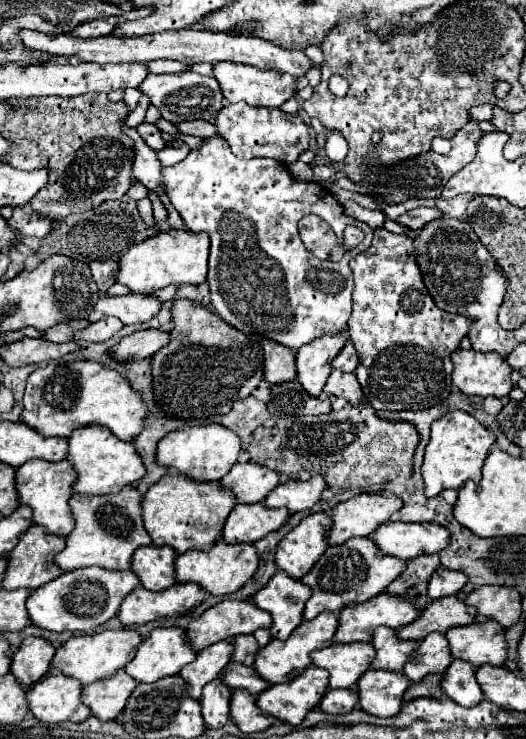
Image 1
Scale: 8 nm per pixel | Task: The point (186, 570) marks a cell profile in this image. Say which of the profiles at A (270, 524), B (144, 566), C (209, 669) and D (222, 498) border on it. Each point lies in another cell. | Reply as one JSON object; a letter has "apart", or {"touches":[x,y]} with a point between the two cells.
{"A":{"touches":[235,543]},"B":{"touches":[174,568]},"C":"apart","D":{"touches":[199,549]}}

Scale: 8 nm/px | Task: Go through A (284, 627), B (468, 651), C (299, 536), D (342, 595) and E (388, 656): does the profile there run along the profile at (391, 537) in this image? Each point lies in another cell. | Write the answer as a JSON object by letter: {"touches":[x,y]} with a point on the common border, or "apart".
{"A":"apart","B":"apart","C":"apart","D":{"touches":[384,552]},"E":"apart"}

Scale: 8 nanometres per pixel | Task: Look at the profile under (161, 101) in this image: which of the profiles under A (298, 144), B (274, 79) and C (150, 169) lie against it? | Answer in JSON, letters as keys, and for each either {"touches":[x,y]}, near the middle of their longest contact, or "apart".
{"A":{"touches":[219,112]},"B":{"touches":[220,87]},"C":"apart"}

